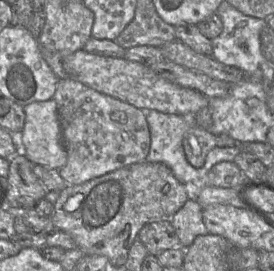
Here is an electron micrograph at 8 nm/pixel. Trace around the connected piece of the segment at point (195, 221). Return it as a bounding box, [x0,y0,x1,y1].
[170,199,208,248]

